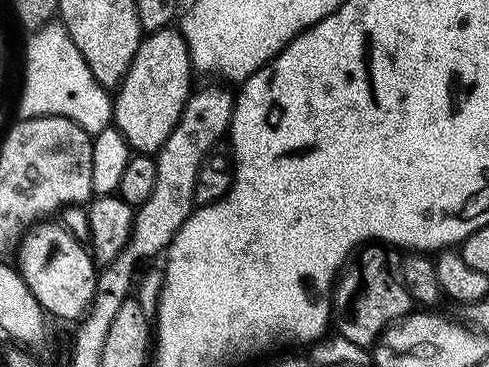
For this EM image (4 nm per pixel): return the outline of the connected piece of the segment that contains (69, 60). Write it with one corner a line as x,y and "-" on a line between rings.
49,20
37,29
28,42
23,61
25,87
19,103
20,118
39,117
44,112
48,116
71,118
93,137
110,126
114,116
112,96
98,83
60,20

